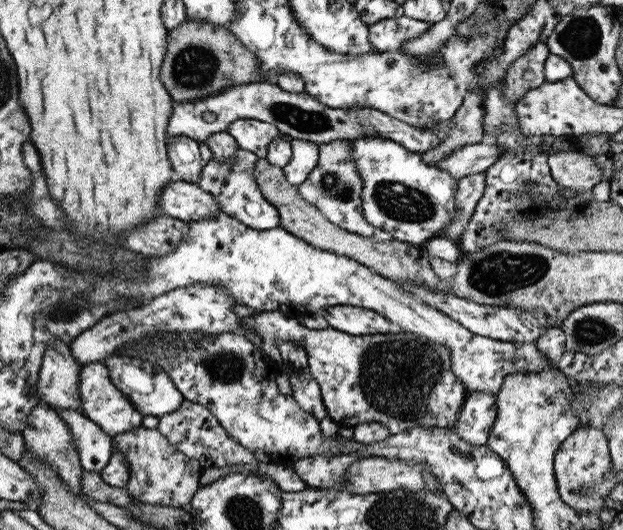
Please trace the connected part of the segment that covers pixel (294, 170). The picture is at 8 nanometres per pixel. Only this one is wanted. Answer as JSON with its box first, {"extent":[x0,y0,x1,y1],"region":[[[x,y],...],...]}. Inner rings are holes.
{"extent":[282,139,319,187],"region":[[[291,139],[290,145],[292,157],[282,169],[286,179],[298,187],[317,166],[319,147],[317,143],[301,139]]]}

